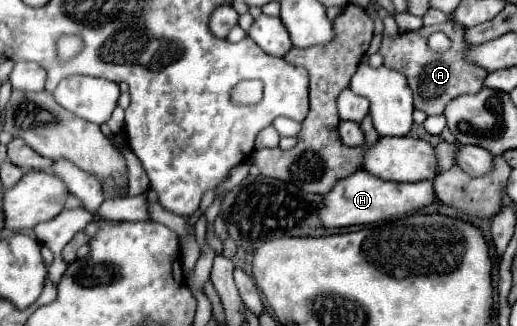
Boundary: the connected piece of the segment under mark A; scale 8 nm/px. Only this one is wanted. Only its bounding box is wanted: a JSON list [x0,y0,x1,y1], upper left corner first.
[380,25,486,115]

